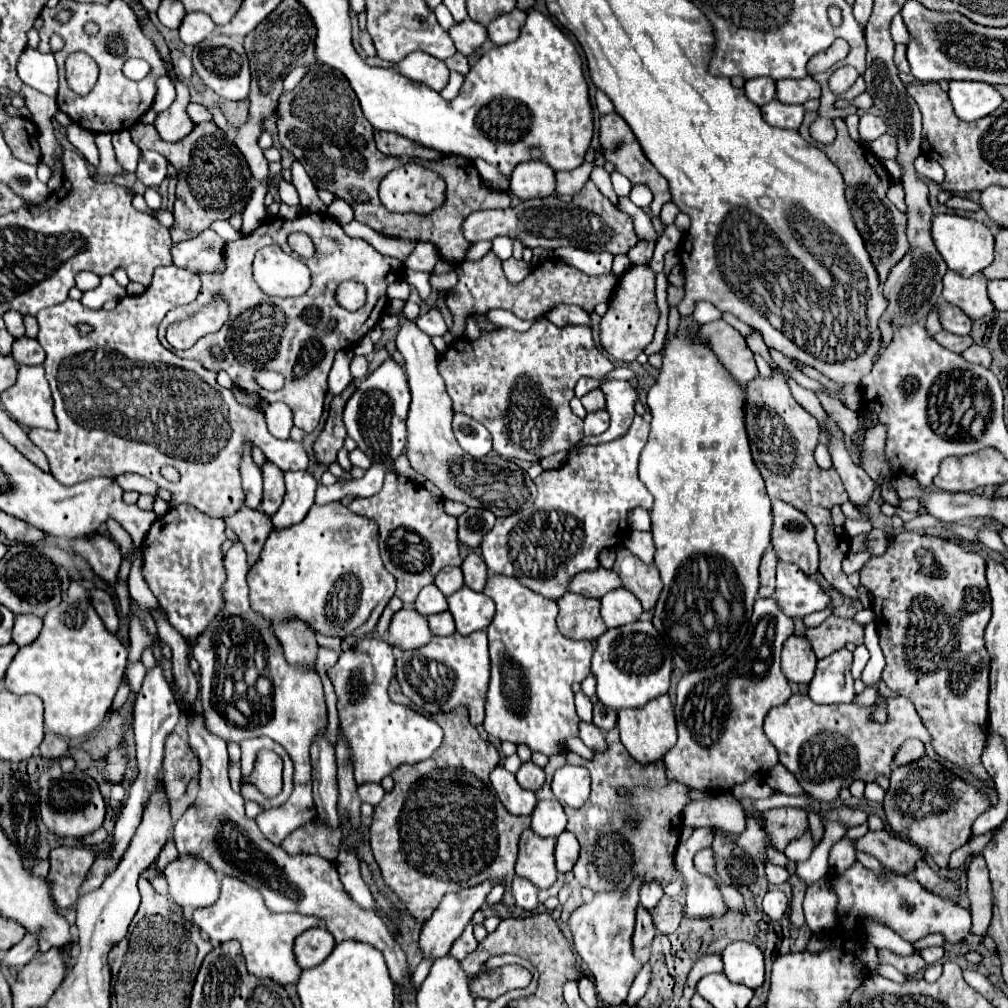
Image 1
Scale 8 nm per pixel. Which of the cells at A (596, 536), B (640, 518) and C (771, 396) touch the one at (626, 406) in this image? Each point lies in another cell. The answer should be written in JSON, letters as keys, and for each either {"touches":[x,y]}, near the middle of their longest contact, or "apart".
{"A":{"touches":[611,439]},"B":"apart","C":"apart"}

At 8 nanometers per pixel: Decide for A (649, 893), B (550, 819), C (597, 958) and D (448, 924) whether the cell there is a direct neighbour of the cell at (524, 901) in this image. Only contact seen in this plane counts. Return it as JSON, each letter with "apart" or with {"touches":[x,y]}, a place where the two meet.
{"A":"apart","B":"apart","C":"apart","D":"apart"}

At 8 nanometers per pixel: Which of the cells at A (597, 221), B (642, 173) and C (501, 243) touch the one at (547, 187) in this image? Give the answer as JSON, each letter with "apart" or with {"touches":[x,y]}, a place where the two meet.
{"A":{"touches":[538,197]},"B":"apart","C":"apart"}

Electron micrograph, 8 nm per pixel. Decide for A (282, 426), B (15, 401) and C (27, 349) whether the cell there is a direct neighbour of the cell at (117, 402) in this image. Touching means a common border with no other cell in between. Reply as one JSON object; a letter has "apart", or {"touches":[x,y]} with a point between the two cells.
{"A":{"touches":[269,431]},"B":{"touches":[53,404]},"C":{"touches":[42,349]}}

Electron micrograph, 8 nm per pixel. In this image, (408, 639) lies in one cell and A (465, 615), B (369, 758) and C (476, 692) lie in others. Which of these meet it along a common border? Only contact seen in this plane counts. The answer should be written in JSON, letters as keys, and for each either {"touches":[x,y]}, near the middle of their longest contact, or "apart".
{"A":"apart","B":{"touches":[388,642]},"C":{"touches":[419,647]}}

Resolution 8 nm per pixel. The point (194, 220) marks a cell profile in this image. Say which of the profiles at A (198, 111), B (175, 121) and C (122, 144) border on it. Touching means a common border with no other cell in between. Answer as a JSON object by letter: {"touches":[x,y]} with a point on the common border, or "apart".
{"A":{"touches":[204,121]},"B":{"touches":[171,141]},"C":{"touches":[132,141]}}

